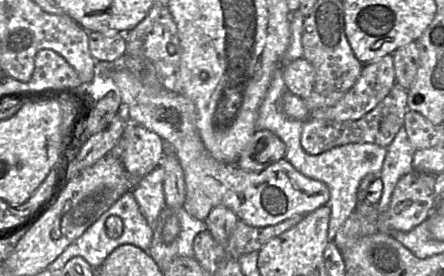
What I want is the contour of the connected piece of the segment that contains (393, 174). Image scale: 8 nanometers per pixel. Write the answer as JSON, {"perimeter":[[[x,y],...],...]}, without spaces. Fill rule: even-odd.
{"perimeter":[[[402,127],[387,148],[383,167],[379,178],[383,183],[382,196],[378,202],[378,212],[385,211],[390,204],[392,193],[401,177],[413,171],[414,147],[411,145],[407,132]]]}

